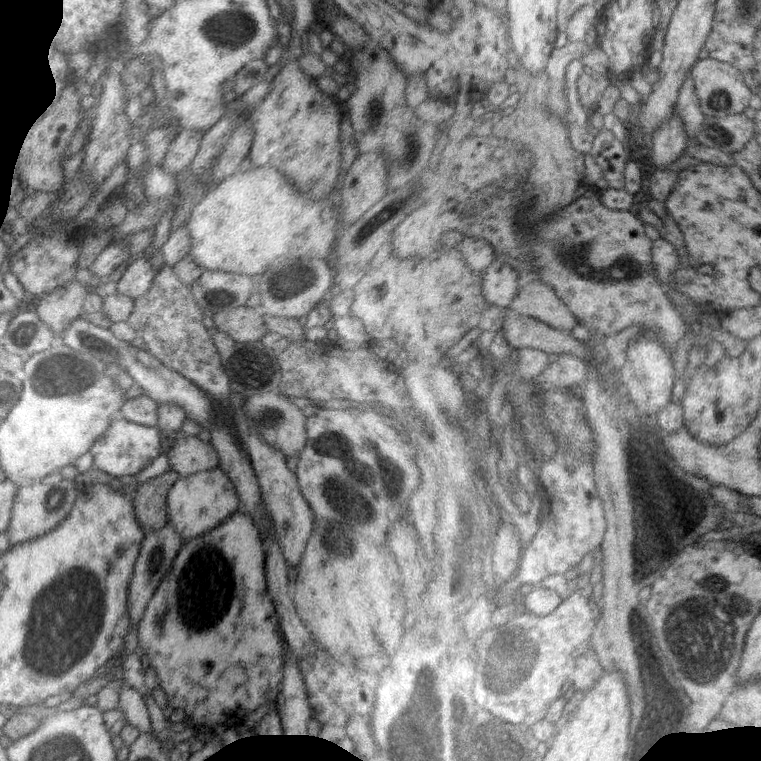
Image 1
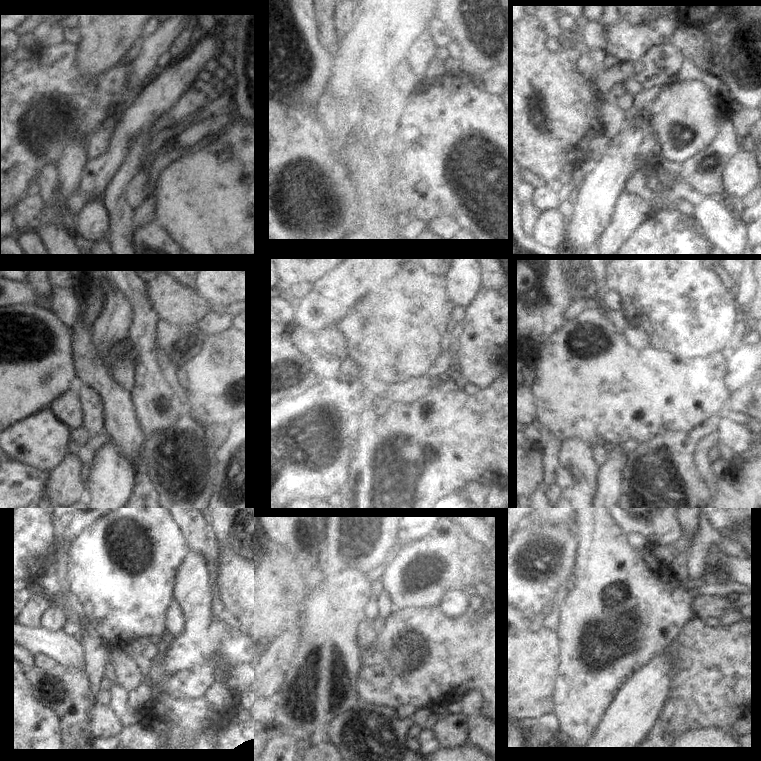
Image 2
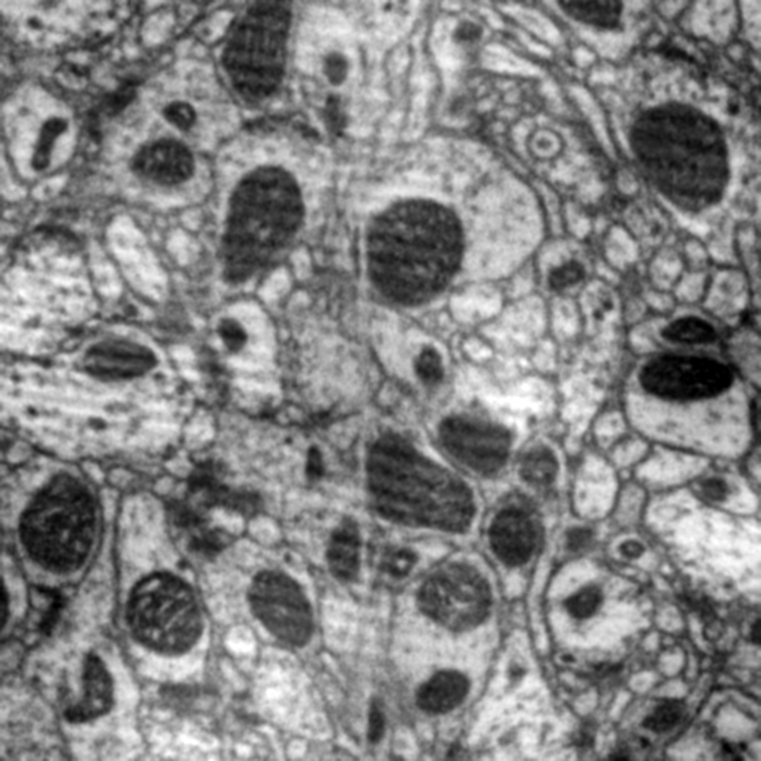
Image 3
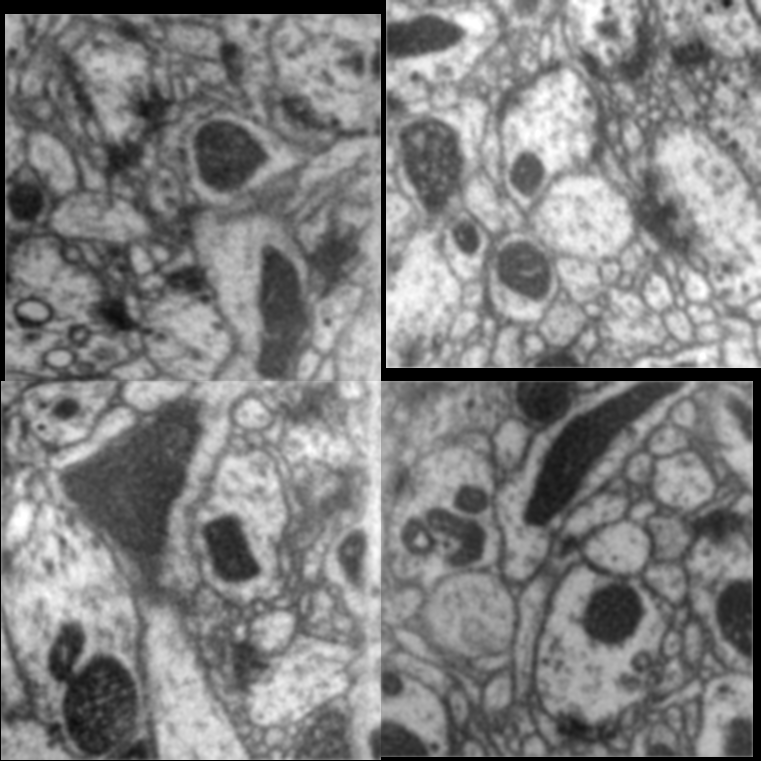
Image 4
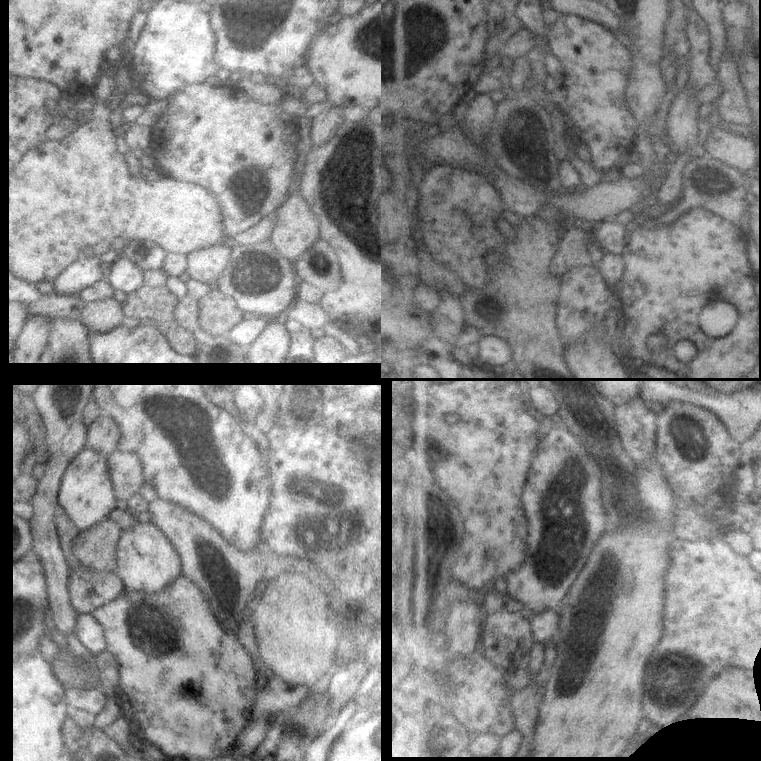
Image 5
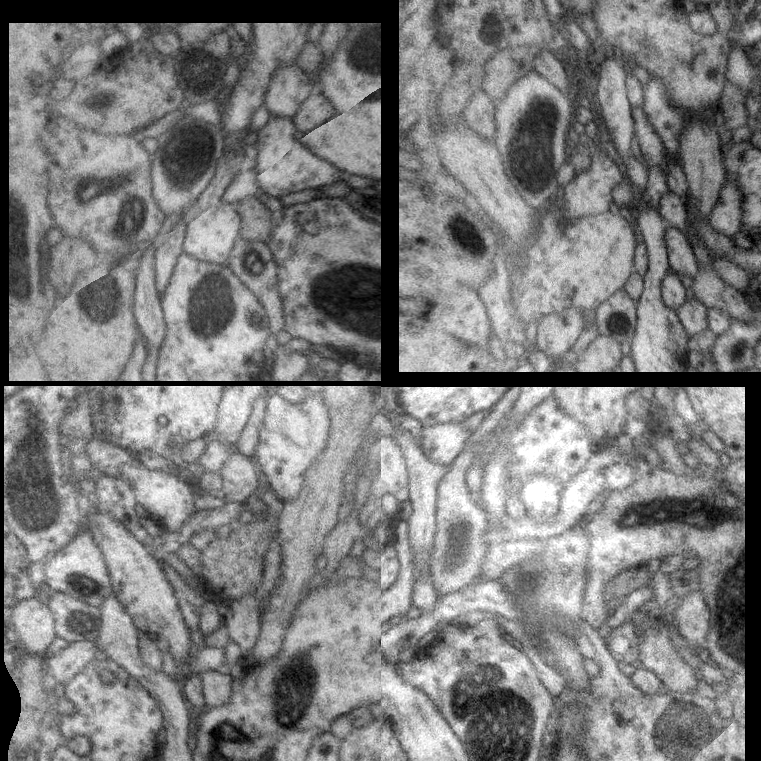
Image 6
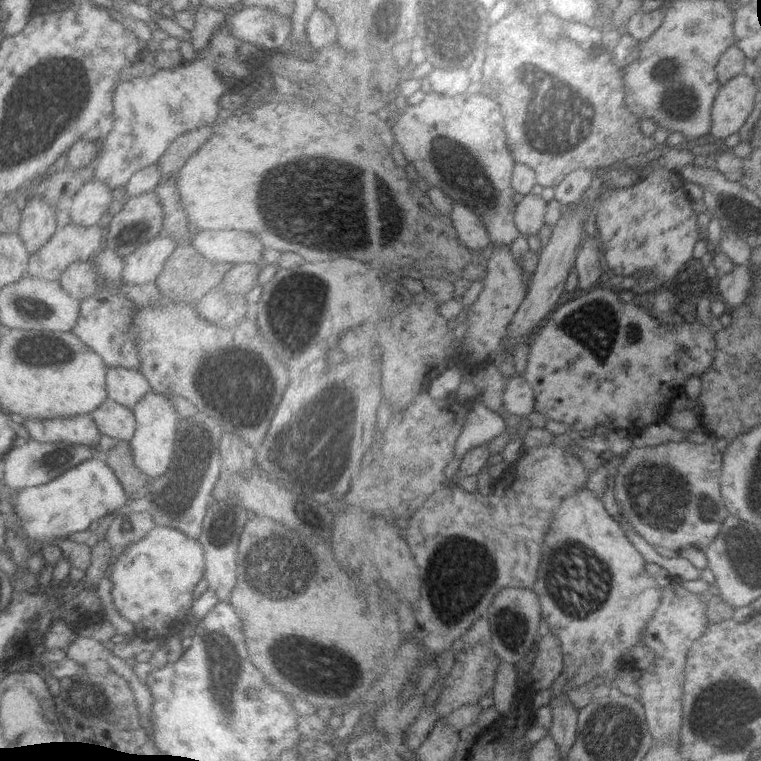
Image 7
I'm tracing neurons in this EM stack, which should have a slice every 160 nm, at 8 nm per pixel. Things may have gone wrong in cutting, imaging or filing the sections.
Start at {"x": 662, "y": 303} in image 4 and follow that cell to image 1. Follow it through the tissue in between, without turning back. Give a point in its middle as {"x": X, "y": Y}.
{"x": 134, "y": 282}

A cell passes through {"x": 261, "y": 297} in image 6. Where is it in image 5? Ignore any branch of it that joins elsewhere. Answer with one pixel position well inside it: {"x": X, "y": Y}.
{"x": 89, "y": 588}

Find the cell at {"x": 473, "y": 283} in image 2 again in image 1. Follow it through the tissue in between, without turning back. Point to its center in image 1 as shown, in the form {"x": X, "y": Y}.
{"x": 501, "y": 283}

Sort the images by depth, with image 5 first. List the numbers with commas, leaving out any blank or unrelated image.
5, 4, 1, 6, 2, 3, 7

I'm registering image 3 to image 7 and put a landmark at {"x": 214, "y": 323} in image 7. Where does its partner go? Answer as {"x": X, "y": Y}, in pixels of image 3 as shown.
{"x": 498, "y": 379}

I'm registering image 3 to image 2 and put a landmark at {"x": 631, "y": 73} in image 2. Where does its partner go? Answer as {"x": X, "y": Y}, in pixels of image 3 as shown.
{"x": 98, "y": 88}

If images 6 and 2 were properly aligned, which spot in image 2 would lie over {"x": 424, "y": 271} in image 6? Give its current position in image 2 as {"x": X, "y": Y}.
{"x": 392, "y": 193}

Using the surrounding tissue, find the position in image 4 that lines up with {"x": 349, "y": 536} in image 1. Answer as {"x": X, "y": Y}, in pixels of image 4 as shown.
{"x": 454, "y": 576}

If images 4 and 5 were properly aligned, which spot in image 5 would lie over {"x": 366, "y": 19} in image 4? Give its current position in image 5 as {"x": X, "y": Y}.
{"x": 400, "y": 4}

